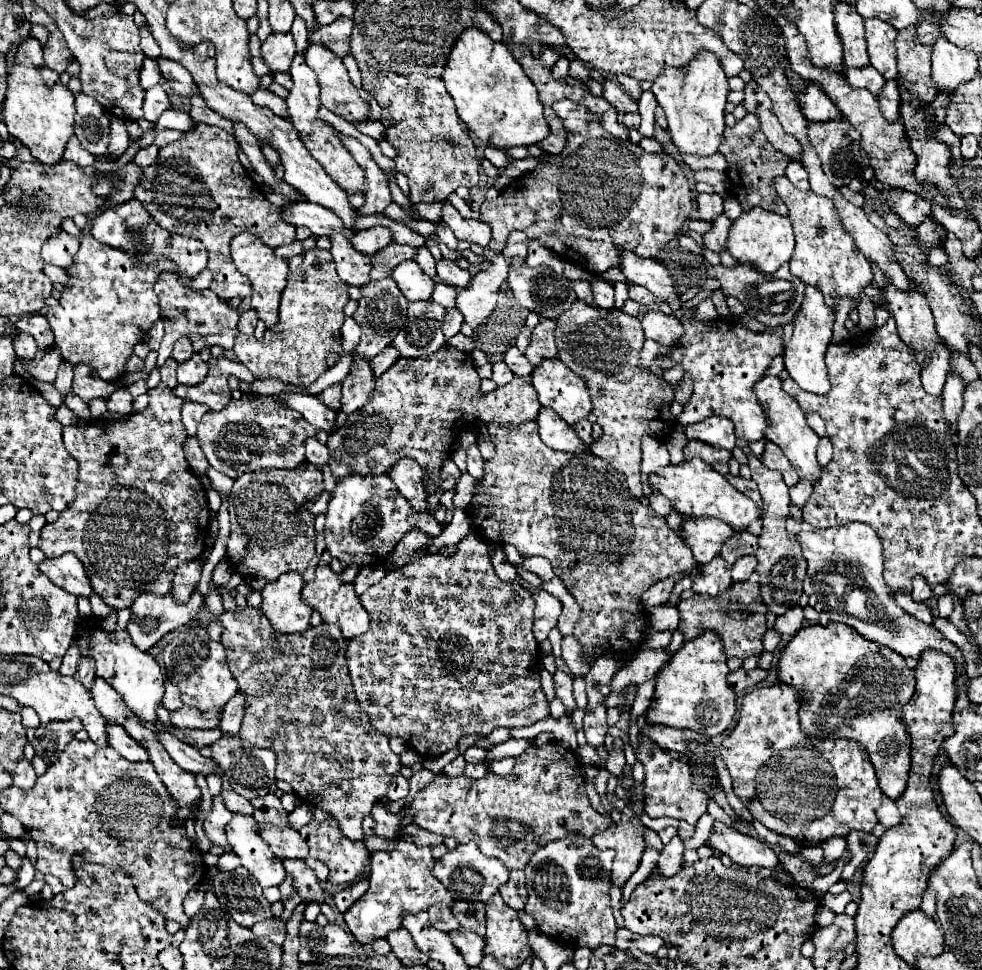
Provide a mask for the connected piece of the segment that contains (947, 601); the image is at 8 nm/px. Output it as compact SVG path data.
M946 593L937 599L937 610L942 618L949 618L954 609L953 595Z

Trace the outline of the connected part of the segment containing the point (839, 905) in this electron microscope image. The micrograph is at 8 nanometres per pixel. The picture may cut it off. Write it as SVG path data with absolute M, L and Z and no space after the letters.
M842 892L842 894L838 894L838 896L826 894L826 896L824 896L824 908L832 910L834 914L842 914L844 908L846 908L846 904L848 904L850 900L852 900L852 896L850 896L848 892Z

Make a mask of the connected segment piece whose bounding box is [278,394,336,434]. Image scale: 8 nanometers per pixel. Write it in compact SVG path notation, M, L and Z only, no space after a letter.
M280 394L278 398L282 398L286 402L286 406L290 406L292 410L300 412L318 430L324 430L328 434L334 432L336 412L330 410L328 406L324 406L316 396L310 396L310 394Z

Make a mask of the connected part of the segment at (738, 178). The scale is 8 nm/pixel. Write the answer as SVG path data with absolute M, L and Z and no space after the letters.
M748 114L742 120L738 120L734 126L726 126L724 140L722 140L718 152L728 162L728 170L730 170L728 176L734 182L734 196L742 204L744 212L748 212L754 206L760 206L760 208L766 208L766 210L776 212L780 216L788 214L786 204L778 204L778 196L776 196L776 190L774 190L772 182L774 182L776 176L784 174L784 168L788 166L790 158L780 154L780 152L776 152L772 148L772 144L766 142L764 132L760 130L756 114Z

